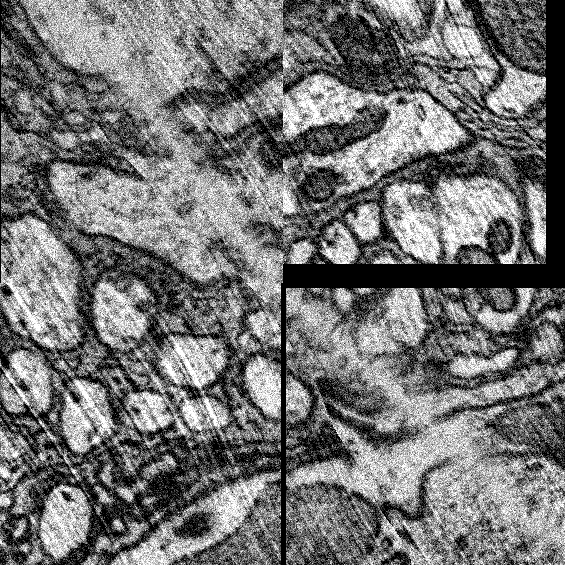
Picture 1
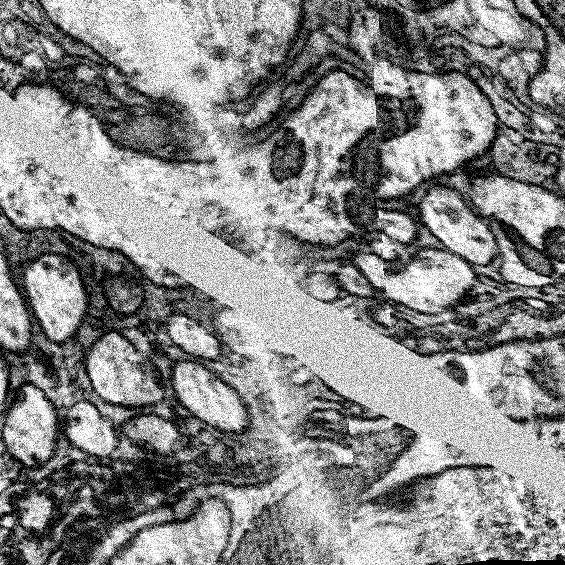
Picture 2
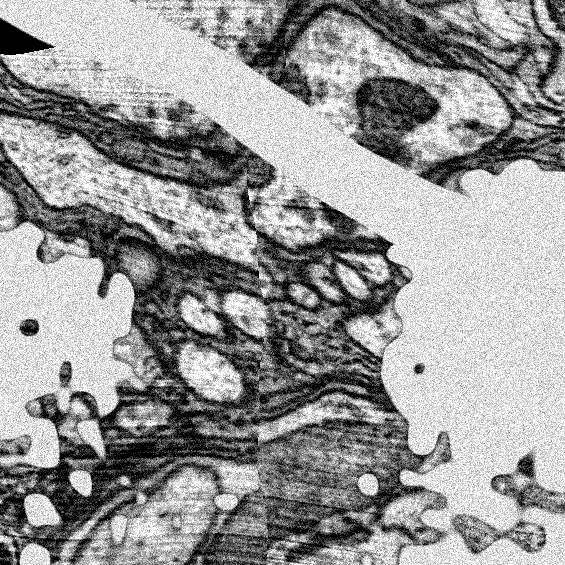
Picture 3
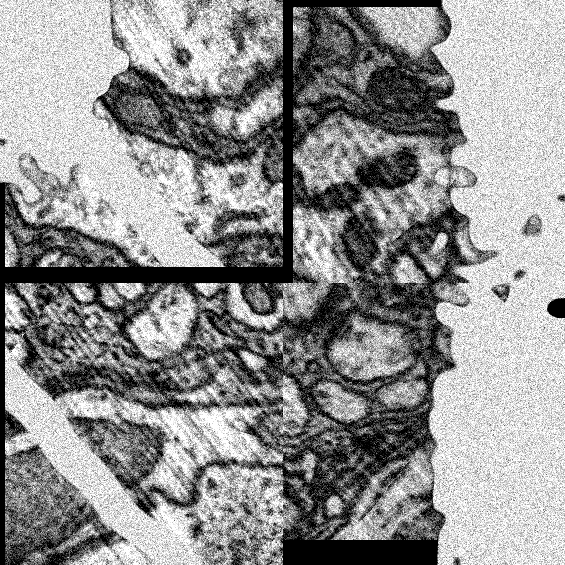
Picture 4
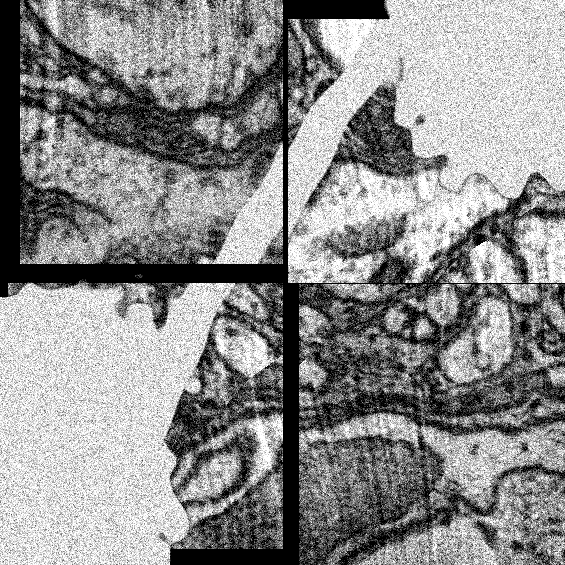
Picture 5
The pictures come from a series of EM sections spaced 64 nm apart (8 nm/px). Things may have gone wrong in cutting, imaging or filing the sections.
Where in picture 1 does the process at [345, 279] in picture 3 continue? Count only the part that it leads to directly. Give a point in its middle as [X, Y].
[337, 245]

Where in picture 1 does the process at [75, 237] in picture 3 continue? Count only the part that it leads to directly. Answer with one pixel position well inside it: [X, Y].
[123, 312]

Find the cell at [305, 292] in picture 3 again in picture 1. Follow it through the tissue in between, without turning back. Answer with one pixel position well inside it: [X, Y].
[300, 254]

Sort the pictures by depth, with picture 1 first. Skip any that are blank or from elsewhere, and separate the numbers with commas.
1, 5, 4, 2, 3

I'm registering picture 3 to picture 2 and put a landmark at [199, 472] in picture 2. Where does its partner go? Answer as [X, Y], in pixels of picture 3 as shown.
[190, 450]

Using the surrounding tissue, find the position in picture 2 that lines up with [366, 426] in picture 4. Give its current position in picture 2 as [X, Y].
[121, 468]

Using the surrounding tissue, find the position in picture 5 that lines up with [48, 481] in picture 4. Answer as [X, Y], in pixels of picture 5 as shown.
[373, 463]

